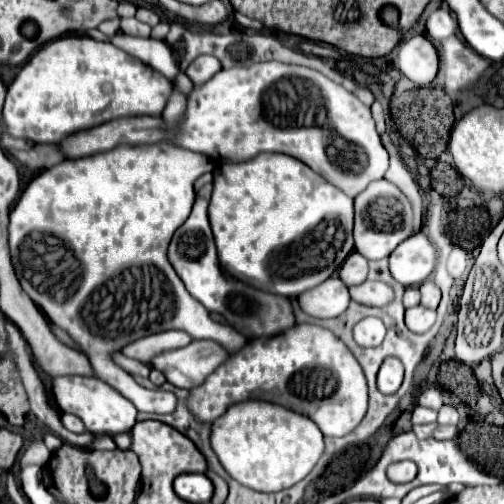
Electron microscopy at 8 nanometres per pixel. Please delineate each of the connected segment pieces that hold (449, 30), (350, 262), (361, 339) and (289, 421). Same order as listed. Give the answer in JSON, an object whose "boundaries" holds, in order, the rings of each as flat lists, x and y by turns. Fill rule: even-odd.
{"boundaries":[[[434,11,428,17,426,31,428,31,428,37,434,39,434,41,440,41,440,39,446,39,446,37,454,35,456,23,452,19,452,13,450,11]],[[352,251,346,257,346,263,342,263,340,267,340,279,350,287,366,281,366,275,368,275,368,261,360,253]],[[366,317,354,327,354,339,362,347,376,347,382,343,386,327,378,317]],[[246,401,230,407,222,419,214,419,210,447,226,473,254,491,282,491,302,481,324,451,322,431,308,417,282,405]]]}

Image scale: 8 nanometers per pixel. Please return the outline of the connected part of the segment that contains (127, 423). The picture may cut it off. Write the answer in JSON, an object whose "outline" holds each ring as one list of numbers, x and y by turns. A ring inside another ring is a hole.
{"outline":[[62,375,62,379,52,381,52,393,56,397,56,403,62,411,72,413,80,417,86,425,86,429,94,435,118,435,128,433,136,423,136,409,134,405,120,395,116,389,112,389,108,383,102,383,94,377,78,377,78,375]]}

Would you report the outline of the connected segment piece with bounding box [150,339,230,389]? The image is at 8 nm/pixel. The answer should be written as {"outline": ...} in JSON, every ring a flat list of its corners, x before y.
{"outline":[[200,339,182,349,160,353,150,363,154,369,166,375,168,383,180,389,188,389,202,385,206,377,214,373,216,367,220,367,228,357,230,353,220,343]]}

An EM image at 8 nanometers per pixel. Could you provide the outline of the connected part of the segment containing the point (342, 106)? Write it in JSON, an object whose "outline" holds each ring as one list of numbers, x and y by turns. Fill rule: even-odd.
{"outline":[[278,61,254,63,250,67,222,69,208,83,194,87,194,91,188,97,188,109,184,121,180,123,180,133,170,133,162,117,126,117,126,119,114,119,110,123,102,123,102,127,94,127,90,131,78,131,78,135,68,135,66,139,62,139,62,143,58,143,58,149,66,159,78,159,78,157,110,151,122,143,144,145,144,143,158,143,158,141,170,141,174,145,204,153,210,159,220,159,224,163,248,161,264,151,286,153,306,163,312,171,322,175,328,183,332,183,334,187,338,187,350,197,356,197,372,181,382,179,388,169,388,151,384,149,380,135,376,133,370,109,362,105,354,93,346,91,342,85,330,81,328,77,324,77,314,69,300,67,300,65,286,65],[316,119,322,119,322,127,316,125]]}

